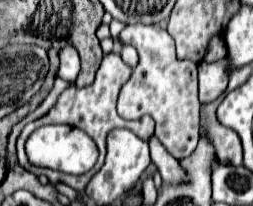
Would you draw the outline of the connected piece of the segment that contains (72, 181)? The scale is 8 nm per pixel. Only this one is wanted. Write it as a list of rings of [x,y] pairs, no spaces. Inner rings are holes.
[[[106,54],[104,56],[104,60],[102,60],[102,64],[100,64],[100,68],[98,68],[98,72],[96,72],[96,80],[90,84],[90,86],[86,86],[86,88],[76,88],[76,86],[70,86],[60,98],[58,98],[58,104],[44,116],[44,118],[40,118],[40,120],[36,120],[36,122],[32,122],[32,124],[28,124],[24,130],[22,130],[22,134],[20,134],[20,138],[18,138],[18,160],[20,160],[20,164],[26,168],[26,170],[30,170],[30,172],[34,172],[34,174],[46,174],[48,178],[50,178],[50,182],[54,184],[54,182],[66,182],[68,186],[72,186],[74,190],[84,190],[86,188],[86,184],[90,182],[90,178],[92,178],[92,174],[90,172],[86,172],[86,174],[82,174],[82,176],[68,176],[68,174],[62,174],[62,172],[56,172],[56,170],[46,170],[46,168],[38,168],[38,166],[30,166],[30,160],[26,158],[26,152],[24,152],[24,144],[26,144],[26,138],[38,128],[38,126],[46,126],[46,124],[66,124],[66,126],[76,126],[76,128],[80,128],[80,130],[84,130],[96,144],[98,144],[98,148],[100,148],[100,160],[96,162],[96,170],[102,166],[102,162],[104,162],[104,156],[106,156],[106,138],[108,138],[108,134],[110,134],[110,130],[114,130],[114,128],[128,128],[128,130],[132,130],[138,138],[142,138],[142,140],[150,140],[150,136],[154,136],[154,120],[150,118],[150,116],[144,116],[144,118],[140,118],[140,120],[124,120],[124,118],[120,118],[118,116],[118,112],[116,112],[116,100],[118,100],[118,90],[124,86],[124,82],[130,78],[130,68],[122,62],[122,58],[118,56],[118,54]]]

